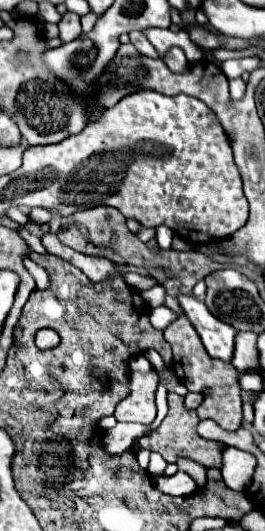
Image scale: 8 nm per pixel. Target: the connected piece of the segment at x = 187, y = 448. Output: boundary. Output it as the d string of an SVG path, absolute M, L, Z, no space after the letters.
M168 393L168 405L170 405L170 411L168 411L166 419L154 433L140 439L140 447L160 453L166 459L166 463L176 463L180 457L186 457L186 459L200 463L206 469L220 469L222 467L222 443L206 441L196 433L200 419L192 409L184 407L184 397L180 397L176 393Z

